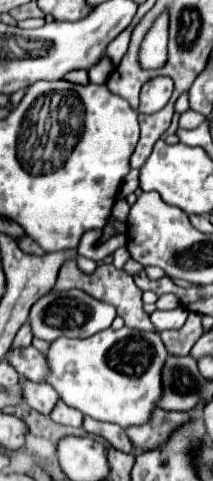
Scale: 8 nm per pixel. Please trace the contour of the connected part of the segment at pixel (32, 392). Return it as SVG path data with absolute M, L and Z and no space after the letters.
M25 381L19 387L21 387L21 393L25 393L25 403L43 415L49 415L51 409L59 403L59 395L51 385Z

